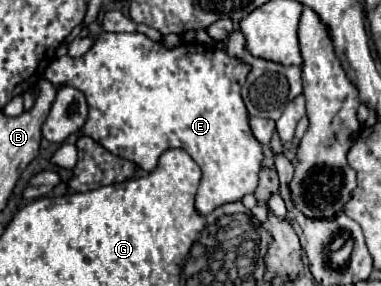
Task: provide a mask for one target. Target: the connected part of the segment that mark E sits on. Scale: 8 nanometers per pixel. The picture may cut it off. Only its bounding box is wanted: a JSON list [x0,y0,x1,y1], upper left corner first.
[45,33,263,215]

